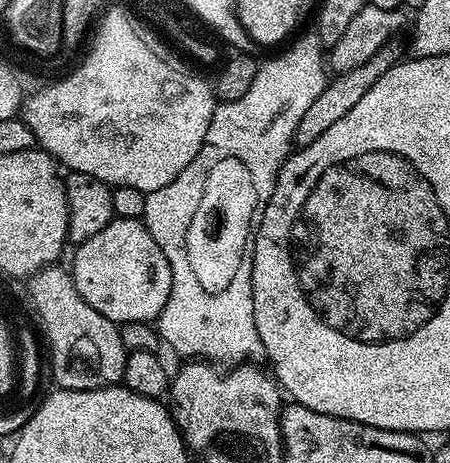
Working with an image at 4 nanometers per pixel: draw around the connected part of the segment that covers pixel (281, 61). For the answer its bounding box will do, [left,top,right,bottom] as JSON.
[143,32,327,364]

